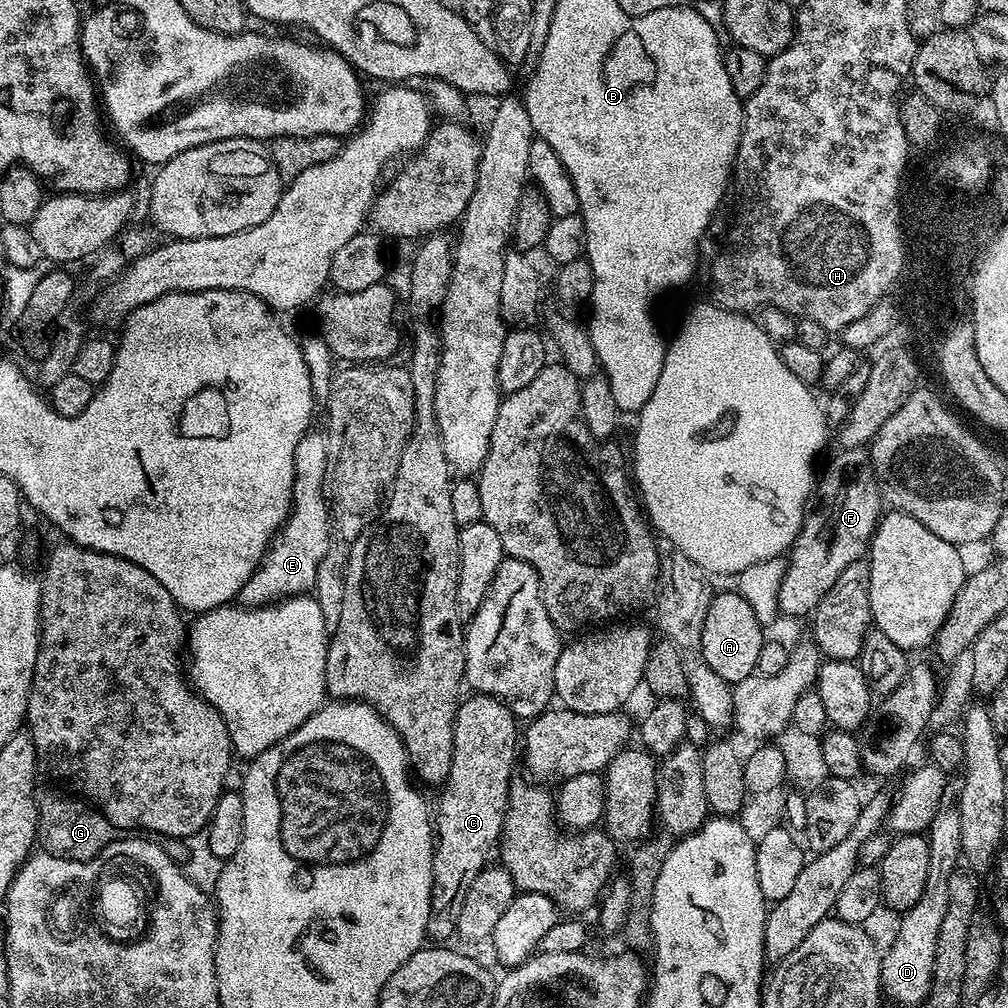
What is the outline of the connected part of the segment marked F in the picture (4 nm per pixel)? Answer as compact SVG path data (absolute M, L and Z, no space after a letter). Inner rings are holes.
M867 447L845 448L837 451L837 456L828 464L824 473L819 473L818 483L814 488L814 499L809 503L800 533L787 553L785 576L782 578L781 590L778 592L779 611L784 616L804 616L815 612L816 607L826 598L830 586L842 578L842 570L850 562L865 559L872 543L872 535L880 524L882 515L882 497L880 487L876 484L876 475L872 472L872 458Z

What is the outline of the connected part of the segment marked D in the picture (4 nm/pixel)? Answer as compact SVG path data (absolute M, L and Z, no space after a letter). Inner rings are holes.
M941 808L936 811L931 826L926 833L926 839L928 841L928 849L930 850L926 886L923 887L922 896L918 902L901 915L899 919L901 922L898 926L896 936L888 952L885 951L883 953L880 964L880 984L885 997L887 999L889 997L892 1001L904 1006L914 1006L921 1001L923 1003L930 995L936 940L940 925L942 925L944 915L948 909L948 881L953 870L955 870L956 857L958 853L962 852L962 822L959 809L952 808L952 810L947 810L947 808Z

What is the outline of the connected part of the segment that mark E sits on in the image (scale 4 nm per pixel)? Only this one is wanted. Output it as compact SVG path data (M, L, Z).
M309 430L304 433L294 452L294 486L292 508L288 511L283 526L272 538L260 564L242 586L239 603L246 608L258 608L277 598L308 594L315 589L318 578L318 562L334 544L334 529L324 499L324 475L328 457L328 438L323 431Z

